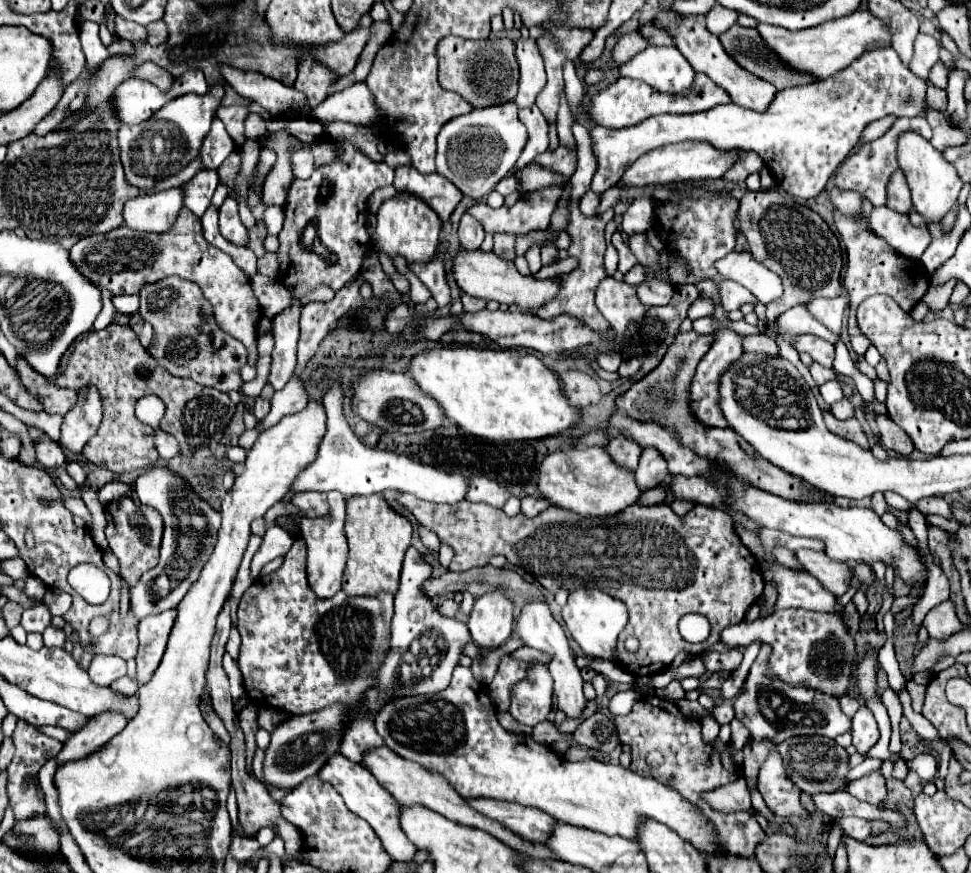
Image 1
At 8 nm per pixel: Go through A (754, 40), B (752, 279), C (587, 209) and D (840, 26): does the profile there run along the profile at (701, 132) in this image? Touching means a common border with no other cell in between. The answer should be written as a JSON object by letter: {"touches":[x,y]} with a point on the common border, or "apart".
{"A":{"touches":[796,85]},"B":"apart","C":{"touches":[594,192]},"D":{"touches":[853,62]}}

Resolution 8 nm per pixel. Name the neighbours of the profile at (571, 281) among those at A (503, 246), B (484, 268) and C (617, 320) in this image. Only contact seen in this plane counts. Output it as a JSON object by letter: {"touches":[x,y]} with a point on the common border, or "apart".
{"A":"apart","B":{"touches":[551,298]},"C":{"touches":[596,305]}}

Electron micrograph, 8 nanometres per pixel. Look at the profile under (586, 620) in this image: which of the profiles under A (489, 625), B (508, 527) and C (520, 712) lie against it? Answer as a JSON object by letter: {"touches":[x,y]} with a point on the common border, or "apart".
{"A":"apart","B":{"touches":[614,598]},"C":"apart"}

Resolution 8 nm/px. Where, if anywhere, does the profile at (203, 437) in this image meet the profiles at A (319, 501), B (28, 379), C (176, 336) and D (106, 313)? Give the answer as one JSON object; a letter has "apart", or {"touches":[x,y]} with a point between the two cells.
{"A":"apart","B":{"touches":[62,387]},"C":{"touches":[184,377]},"D":{"touches":[103,328]}}

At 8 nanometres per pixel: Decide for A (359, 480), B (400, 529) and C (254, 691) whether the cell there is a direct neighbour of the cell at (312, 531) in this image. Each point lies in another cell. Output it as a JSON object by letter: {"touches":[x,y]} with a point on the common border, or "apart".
{"A":{"touches":[339,491]},"B":{"touches":[346,542]},"C":{"touches":[306,574]}}

